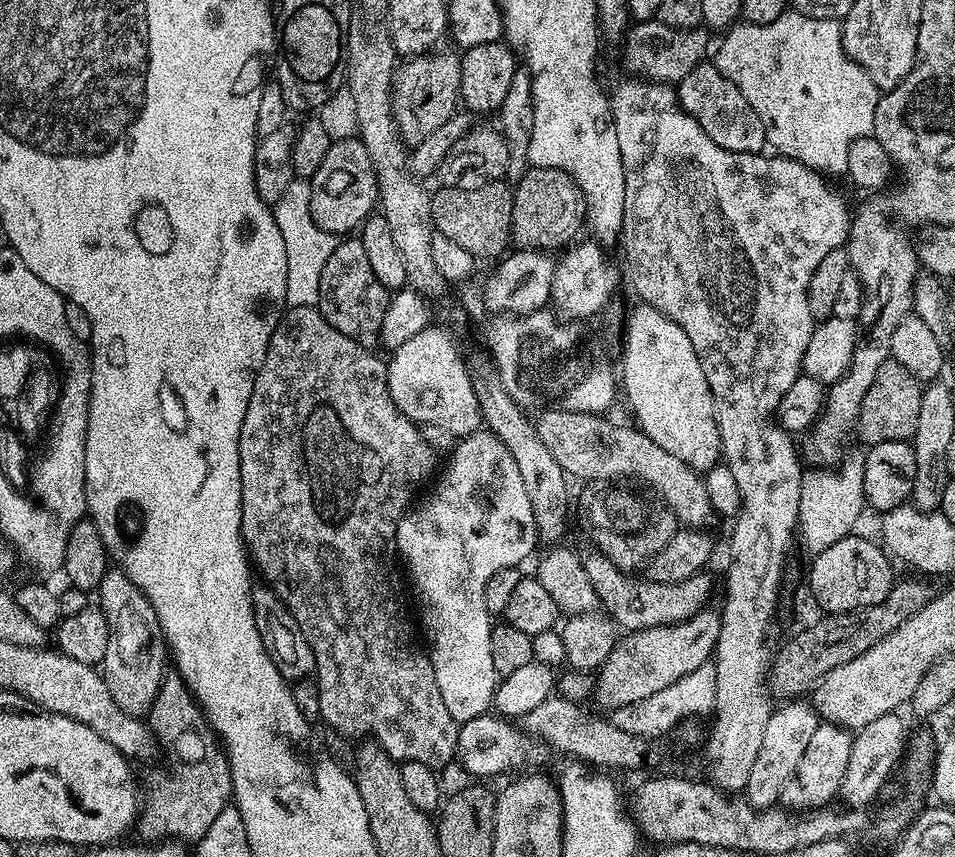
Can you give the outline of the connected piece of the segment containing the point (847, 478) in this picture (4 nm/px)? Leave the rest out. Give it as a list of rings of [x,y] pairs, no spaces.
[[[861,457],[847,458],[837,468],[810,468],[804,472],[800,495],[798,538],[809,551],[816,555],[851,535],[866,510],[864,499],[864,462]]]

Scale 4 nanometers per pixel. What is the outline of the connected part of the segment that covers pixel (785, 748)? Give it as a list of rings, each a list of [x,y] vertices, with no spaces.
[[[784,702],[773,711],[770,722],[766,722],[758,759],[754,761],[748,779],[746,799],[753,808],[763,810],[780,804],[780,795],[786,782],[794,778],[794,770],[798,770],[798,762],[806,750],[806,745],[810,743],[810,737],[814,735],[814,730],[818,730],[821,723],[815,708],[808,702]]]

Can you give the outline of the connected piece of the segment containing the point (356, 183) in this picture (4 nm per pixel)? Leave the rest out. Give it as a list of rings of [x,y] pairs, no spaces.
[[[359,138],[333,139],[330,150],[326,150],[326,158],[322,158],[322,166],[318,166],[310,183],[310,214],[319,228],[331,232],[337,238],[355,233],[377,207],[376,168]]]

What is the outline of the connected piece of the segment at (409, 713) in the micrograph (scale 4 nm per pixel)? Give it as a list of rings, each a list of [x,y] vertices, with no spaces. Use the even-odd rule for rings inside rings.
[[[319,307],[314,308],[288,308],[284,315],[280,317],[280,325],[274,330],[274,334],[270,338],[270,346],[266,350],[266,358],[262,362],[262,366],[256,375],[254,382],[254,390],[250,394],[250,406],[246,406],[246,418],[242,418],[242,434],[240,435],[240,477],[242,478],[242,526],[240,527],[240,535],[244,537],[245,545],[250,553],[251,559],[260,563],[260,568],[264,571],[267,583],[273,592],[280,595],[280,601],[288,607],[290,614],[294,614],[294,618],[298,622],[298,626],[302,626],[302,634],[306,634],[306,642],[310,642],[310,650],[314,650],[314,658],[316,659],[316,670],[314,673],[315,682],[320,691],[321,698],[321,721],[328,723],[333,733],[340,733],[341,736],[347,738],[355,738],[354,736],[364,736],[360,738],[371,738],[380,747],[384,748],[390,754],[390,758],[397,762],[413,760],[414,762],[426,762],[430,767],[440,770],[443,764],[448,764],[454,760],[456,756],[456,747],[458,746],[458,734],[460,733],[460,724],[450,716],[450,712],[446,710],[446,705],[442,700],[442,693],[435,677],[434,666],[431,665],[431,658],[426,651],[425,645],[422,643],[421,637],[418,635],[417,625],[414,623],[414,616],[408,613],[408,604],[404,601],[404,588],[400,585],[400,572],[398,567],[398,553],[396,551],[396,531],[398,530],[398,522],[404,517],[405,512],[409,511],[410,505],[413,503],[412,495],[415,494],[416,488],[420,488],[424,484],[424,480],[428,480],[437,471],[436,456],[437,449],[432,448],[426,442],[423,431],[417,425],[413,424],[410,418],[406,418],[406,414],[402,414],[398,410],[398,406],[394,404],[394,398],[390,396],[388,389],[388,365],[382,359],[372,353],[365,345],[354,342],[354,338],[346,338],[346,334],[342,334],[338,330],[334,330],[334,326],[330,326],[330,322],[326,322],[326,318],[321,314]]]

